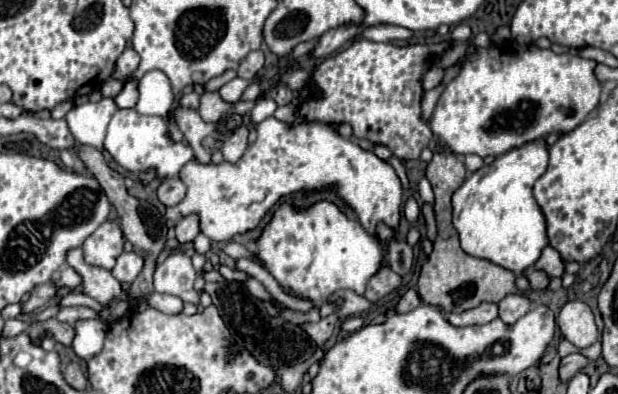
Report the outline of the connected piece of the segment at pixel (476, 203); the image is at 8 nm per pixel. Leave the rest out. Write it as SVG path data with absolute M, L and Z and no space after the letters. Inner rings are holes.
M546 138L526 142L500 154L492 164L470 174L452 196L454 228L460 234L462 250L476 258L486 258L516 274L534 266L548 246L546 218L532 198L534 182L546 172L548 144Z

